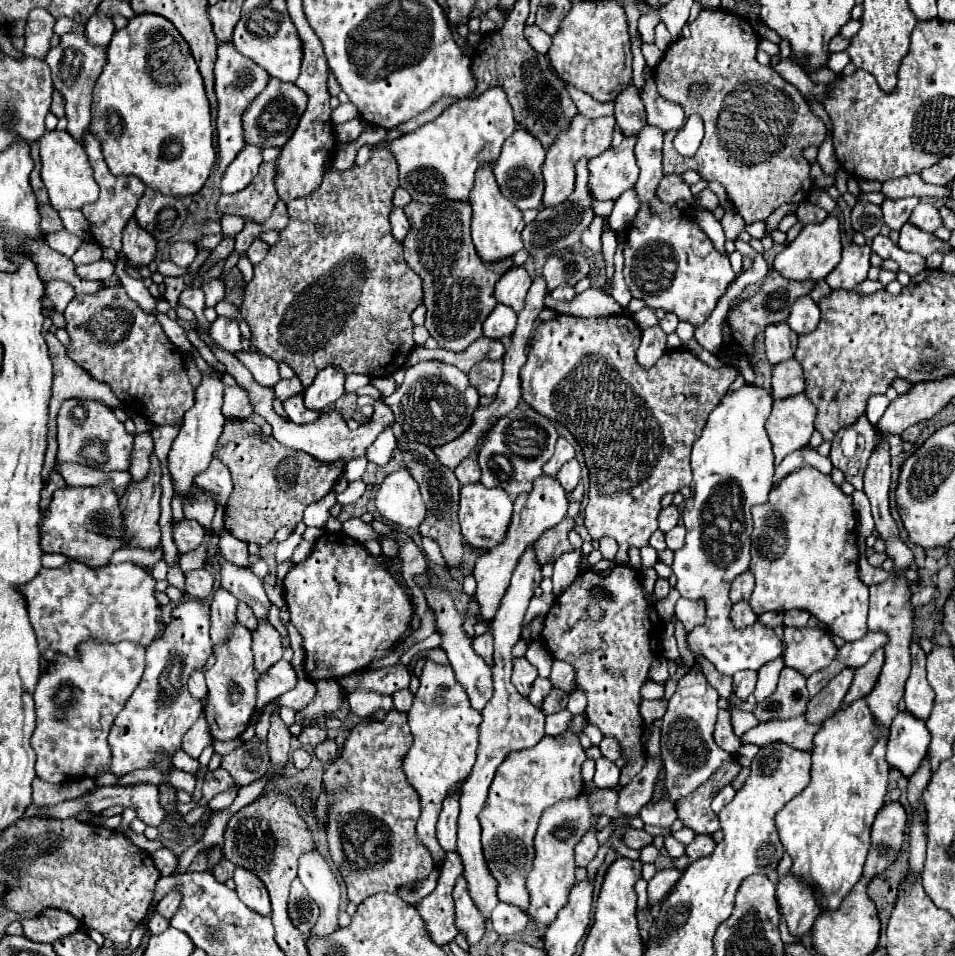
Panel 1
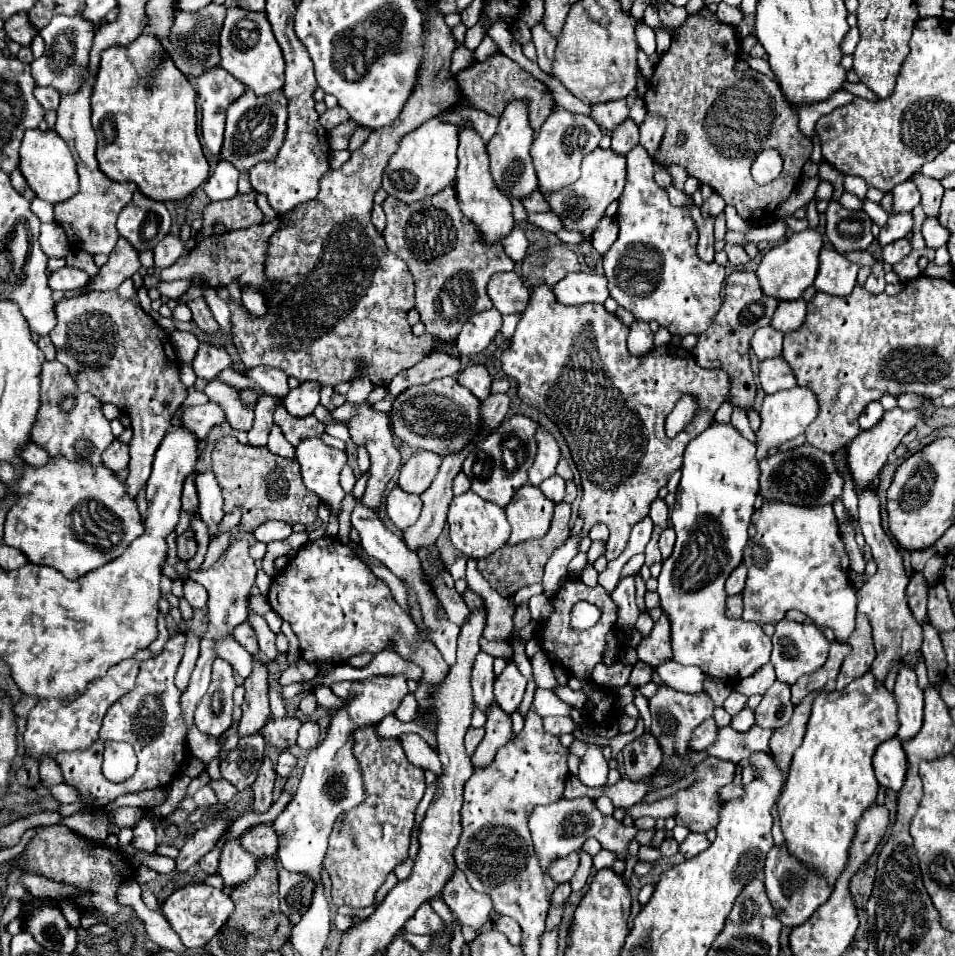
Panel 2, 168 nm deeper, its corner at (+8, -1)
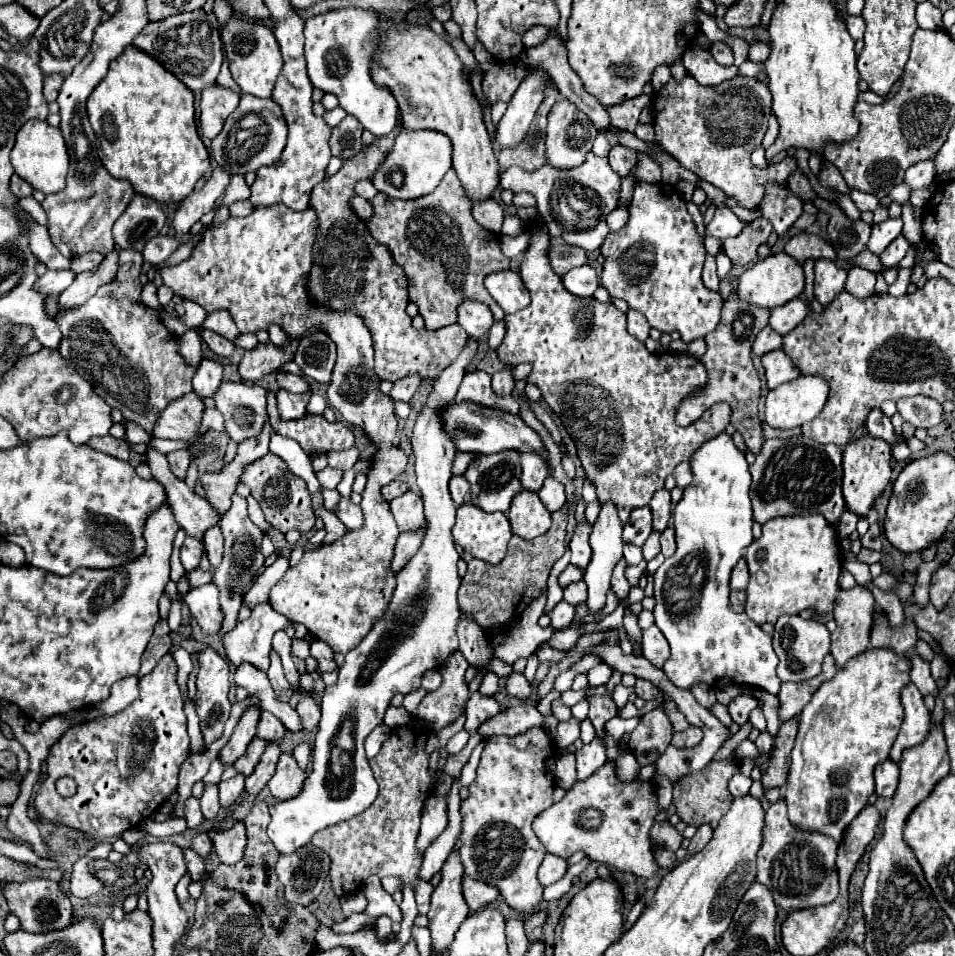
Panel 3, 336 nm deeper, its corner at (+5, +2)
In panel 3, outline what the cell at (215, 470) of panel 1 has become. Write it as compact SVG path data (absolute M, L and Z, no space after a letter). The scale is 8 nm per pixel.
M214 524L212 528L206 530L204 542L206 542L206 550L208 550L208 558L210 558L212 568L218 568L218 564L222 560L222 544L224 544L222 530L218 528L218 524Z

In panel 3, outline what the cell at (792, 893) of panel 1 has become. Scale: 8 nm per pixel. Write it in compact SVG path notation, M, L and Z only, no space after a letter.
M778 800L766 812L764 842L758 852L758 874L756 880L766 884L774 894L776 906L790 912L828 904L838 896L838 874L836 874L836 850L838 844L816 832L802 832L790 824L786 816L786 802Z

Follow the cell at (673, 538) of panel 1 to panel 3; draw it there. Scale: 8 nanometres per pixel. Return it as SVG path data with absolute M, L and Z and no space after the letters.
M668 526L662 536L660 536L660 544L662 544L662 554L664 556L672 556L676 550L676 542L674 542L674 528Z

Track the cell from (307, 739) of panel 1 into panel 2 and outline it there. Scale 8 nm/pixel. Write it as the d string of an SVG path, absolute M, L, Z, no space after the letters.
M283 717L283 719L269 719L267 725L263 727L261 735L263 739L279 749L287 749L295 745L297 731L301 727L301 721L295 717Z

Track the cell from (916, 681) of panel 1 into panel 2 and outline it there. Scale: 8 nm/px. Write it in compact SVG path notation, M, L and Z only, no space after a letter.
M901 667L893 695L899 705L901 721L897 737L905 743L913 739L923 725L923 691L917 685L915 671L911 671L909 667Z

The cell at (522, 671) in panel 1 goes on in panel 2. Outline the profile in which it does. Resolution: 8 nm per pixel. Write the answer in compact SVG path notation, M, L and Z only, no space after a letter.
M507 663L503 673L495 679L497 705L505 713L517 711L517 707L521 705L523 693L525 693L525 685L527 685L527 679L519 673L519 669L513 663Z

